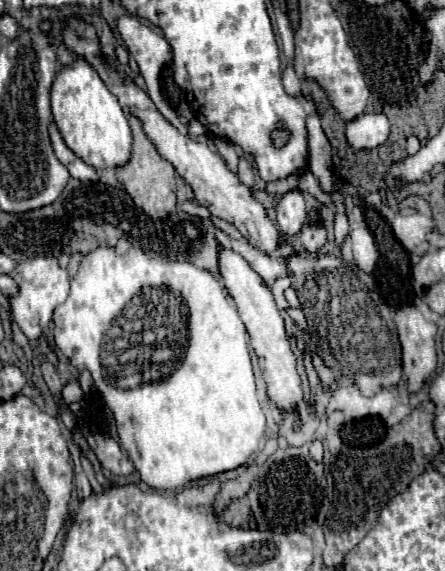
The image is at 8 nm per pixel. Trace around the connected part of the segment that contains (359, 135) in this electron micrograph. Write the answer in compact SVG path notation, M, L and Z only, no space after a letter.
M362 114L346 124L346 136L354 148L376 148L390 134L390 122L384 114Z

